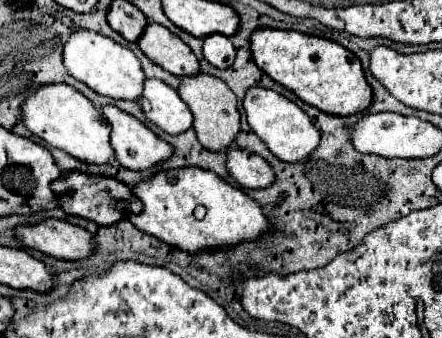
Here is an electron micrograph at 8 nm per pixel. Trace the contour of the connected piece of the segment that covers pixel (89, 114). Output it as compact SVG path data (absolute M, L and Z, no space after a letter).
M42 84L42 88L30 92L20 106L22 124L48 146L60 148L84 162L108 164L114 160L114 152L110 148L110 124L100 116L98 108L68 84Z

